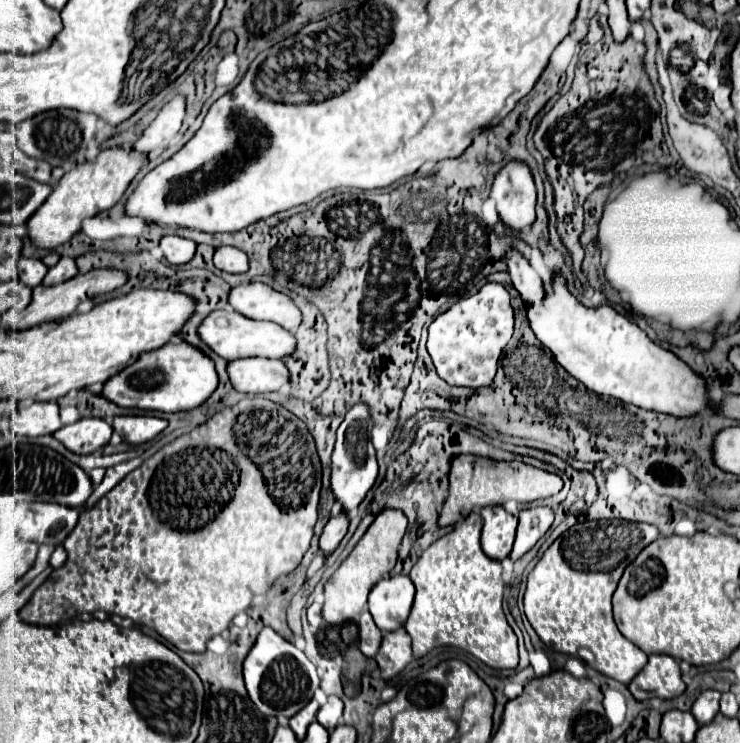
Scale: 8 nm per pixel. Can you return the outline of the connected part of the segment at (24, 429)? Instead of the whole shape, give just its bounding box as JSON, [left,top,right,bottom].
[10,402,62,436]

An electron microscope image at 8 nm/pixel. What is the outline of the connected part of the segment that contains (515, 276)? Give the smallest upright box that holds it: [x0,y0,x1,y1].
[508,252,546,304]

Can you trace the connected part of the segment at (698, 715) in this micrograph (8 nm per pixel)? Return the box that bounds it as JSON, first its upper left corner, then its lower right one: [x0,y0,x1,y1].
[690,690,720,726]

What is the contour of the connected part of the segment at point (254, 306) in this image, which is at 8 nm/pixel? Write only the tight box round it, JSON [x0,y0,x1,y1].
[230,282,302,332]

